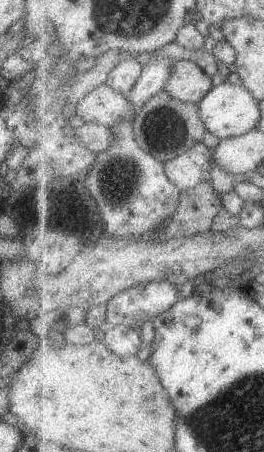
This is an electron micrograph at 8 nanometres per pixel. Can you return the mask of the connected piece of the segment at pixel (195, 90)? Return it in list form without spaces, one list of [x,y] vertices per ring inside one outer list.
[[[178,61],[172,70],[166,89],[182,102],[200,104],[215,87],[212,75],[194,61]]]

